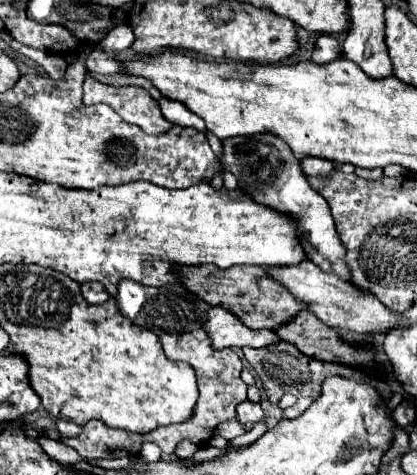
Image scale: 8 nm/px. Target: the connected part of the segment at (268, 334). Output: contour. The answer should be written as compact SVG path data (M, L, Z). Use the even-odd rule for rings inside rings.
M221 307L209 309L207 321L203 323L201 329L209 335L213 349L225 349L225 347L255 347L255 349L259 349L259 347L279 341L279 337L273 331L249 329L235 315L231 315L229 311L225 311Z

